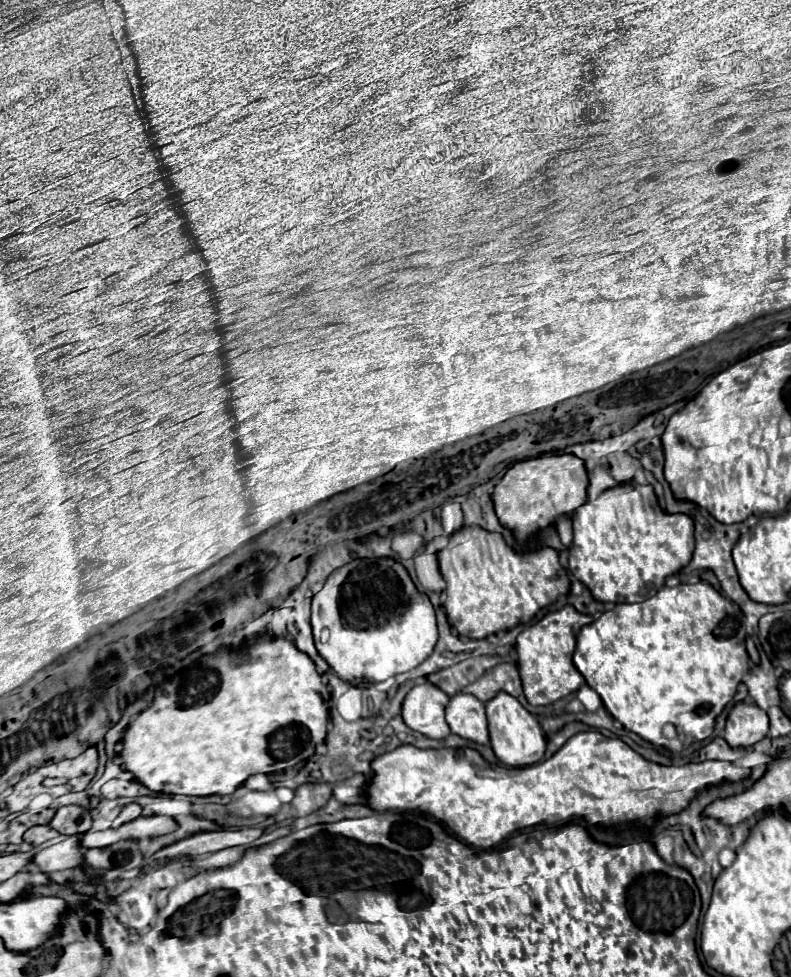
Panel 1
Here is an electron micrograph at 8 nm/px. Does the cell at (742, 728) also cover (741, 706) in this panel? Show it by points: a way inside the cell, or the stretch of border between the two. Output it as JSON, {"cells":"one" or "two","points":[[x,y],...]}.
{"cells":"one","points":[[734,717]]}

